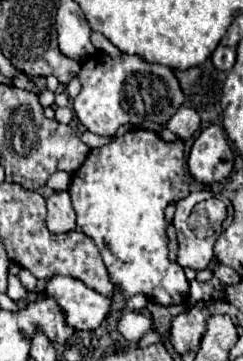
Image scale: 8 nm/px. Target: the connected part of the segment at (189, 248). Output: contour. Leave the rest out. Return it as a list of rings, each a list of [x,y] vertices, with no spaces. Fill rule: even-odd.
[[[193,192],[187,198],[177,202],[175,210],[175,230],[177,230],[177,242],[179,242],[179,252],[177,252],[177,264],[183,268],[191,270],[205,270],[211,260],[213,260],[213,244],[217,240],[217,234],[211,234],[207,238],[199,238],[191,228],[189,228],[189,216],[201,200],[211,198],[211,192]]]

